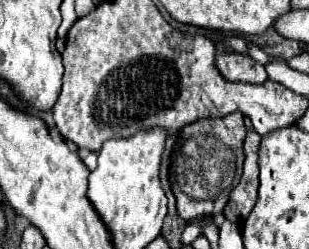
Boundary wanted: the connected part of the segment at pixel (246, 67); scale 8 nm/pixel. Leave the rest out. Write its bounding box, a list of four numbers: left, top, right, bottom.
[217,52,265,84]

